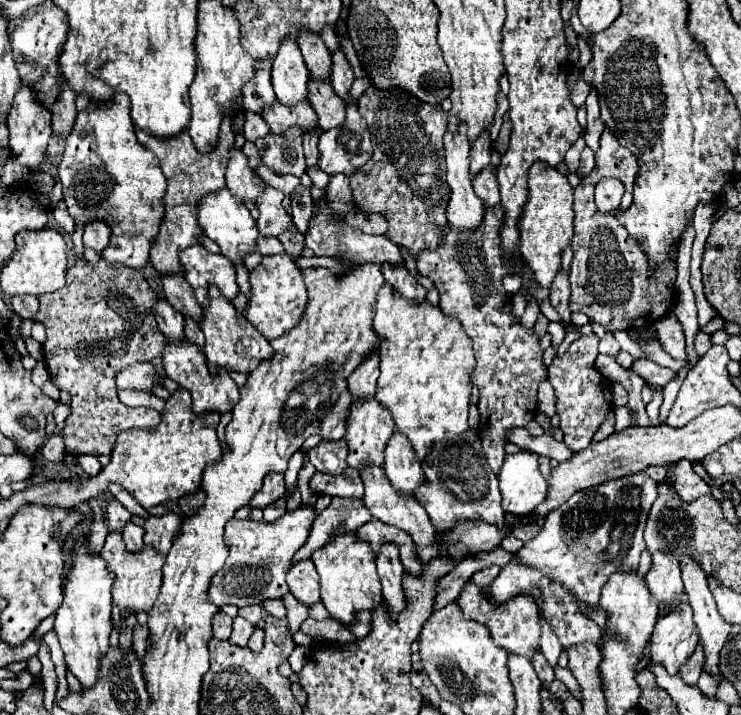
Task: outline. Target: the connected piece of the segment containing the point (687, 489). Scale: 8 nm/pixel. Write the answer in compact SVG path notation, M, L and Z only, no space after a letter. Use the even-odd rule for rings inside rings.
M677 460L667 466L667 474L673 482L673 488L677 494L685 500L691 502L699 496L712 495L712 489L701 476L697 476L691 468L689 460Z

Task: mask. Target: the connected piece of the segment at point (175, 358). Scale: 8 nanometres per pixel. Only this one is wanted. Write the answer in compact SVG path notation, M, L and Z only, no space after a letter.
M181 342L181 346L169 346L165 348L163 354L163 368L165 374L175 380L177 384L181 384L181 388L189 390L193 396L193 410L197 414L207 414L207 412L217 412L217 414L227 414L233 410L233 406L237 404L241 392L237 388L237 384L233 382L233 378L227 374L227 370L221 370L221 374L217 378L211 376L205 356L191 346L191 342Z

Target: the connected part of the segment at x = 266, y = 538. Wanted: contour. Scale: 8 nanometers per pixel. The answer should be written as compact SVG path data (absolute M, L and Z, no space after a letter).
M299 508L295 512L287 512L277 522L253 522L253 520L235 520L231 518L225 524L225 544L229 548L229 558L225 566L211 578L211 586L207 590L209 602L217 606L235 604L239 608L261 604L267 598L281 598L289 592L285 574L291 566L291 558L295 550L305 542L305 534L313 524L313 510Z

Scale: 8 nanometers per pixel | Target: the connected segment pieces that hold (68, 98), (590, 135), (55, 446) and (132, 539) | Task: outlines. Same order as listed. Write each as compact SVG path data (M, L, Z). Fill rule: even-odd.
M63 80L63 90L61 90L61 102L57 102L57 106L53 106L53 134L55 136L61 136L61 138L67 138L73 130L73 124L75 124L75 116L77 116L77 110L75 110L75 94L73 90L69 90L67 82Z
M591 90L591 94L587 96L585 106L587 106L587 132L585 132L583 138L585 138L585 144L587 144L593 152L597 152L599 140L601 140L601 134L603 134L605 126L603 126L603 122L601 122L601 118L599 118L597 94L593 94L593 90Z
M51 436L49 440L47 440L47 444L43 446L43 456L45 456L45 452L49 452L49 456L45 456L45 460L51 460L51 462L57 462L59 460L59 456L63 454L63 450L65 450L65 446L63 446L63 440L61 440L61 436Z
M129 522L129 526L123 530L123 540L127 544L127 550L129 552L141 552L143 550L143 528L141 526L135 526Z

